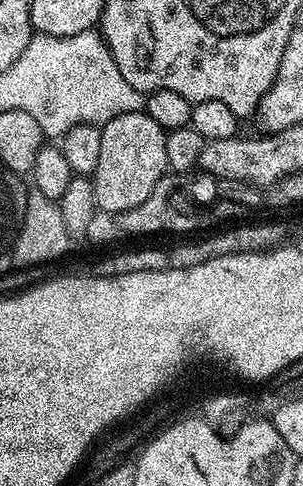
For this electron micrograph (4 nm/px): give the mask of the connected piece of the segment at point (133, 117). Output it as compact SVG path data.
M146 110L137 113L121 113L121 117L113 117L109 122L102 124L101 127L101 153L98 154L98 162L93 174L95 186L95 206L100 212L108 211L112 217L118 217L124 211L137 209L141 201L153 193L153 185L161 181L163 175L168 174L167 158L165 157L165 137L167 132L153 117L147 115Z

